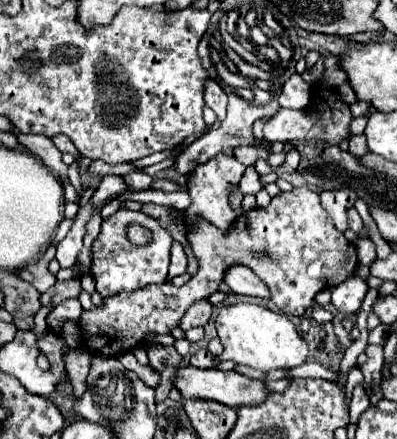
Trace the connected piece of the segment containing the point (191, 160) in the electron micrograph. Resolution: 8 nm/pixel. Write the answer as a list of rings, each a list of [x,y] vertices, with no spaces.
[[[204,62],[204,68],[206,68],[208,74],[212,74],[214,80],[218,80],[218,84],[226,90],[226,94],[228,94],[228,114],[226,114],[224,122],[220,124],[220,128],[216,128],[216,130],[208,130],[202,138],[194,140],[190,146],[186,146],[186,148],[176,156],[176,160],[174,160],[174,168],[176,168],[176,172],[182,174],[182,176],[190,176],[192,170],[196,170],[198,164],[208,162],[210,158],[214,158],[216,154],[220,154],[220,150],[224,150],[224,148],[228,148],[228,146],[248,146],[248,144],[254,144],[252,124],[254,124],[258,118],[264,120],[264,118],[273,117],[277,113],[274,112],[272,116],[266,116],[266,114],[268,114],[268,108],[270,108],[272,102],[278,104],[278,111],[280,109],[280,105],[275,96],[266,106],[258,106],[252,102],[248,102],[248,100],[244,100],[244,98],[238,96],[236,92],[232,92],[232,88],[230,88],[226,82],[222,82],[222,80],[218,78],[218,72],[216,72],[216,68],[214,68],[214,62]]]

